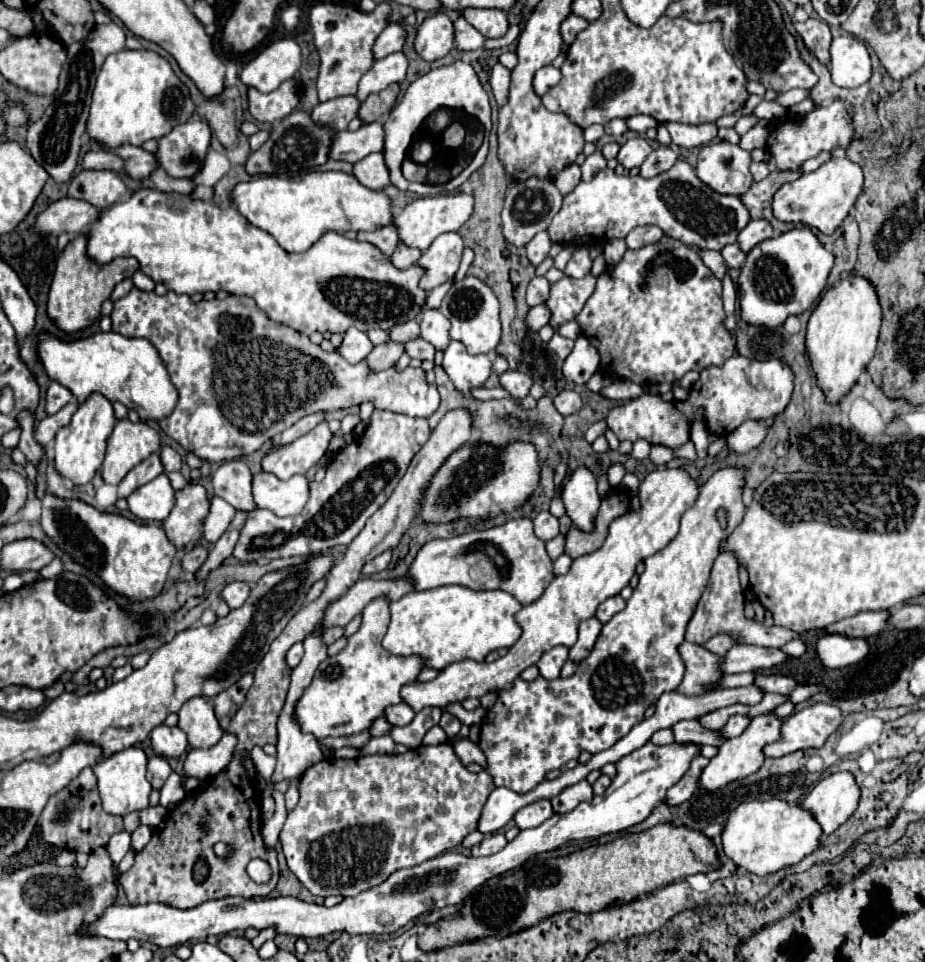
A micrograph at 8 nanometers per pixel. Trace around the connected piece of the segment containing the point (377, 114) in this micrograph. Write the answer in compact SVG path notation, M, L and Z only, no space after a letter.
M389 85L389 89L383 89L381 93L369 95L361 107L359 107L359 117L363 123L373 123L373 121L383 121L383 117L393 109L395 101L399 95L399 85Z

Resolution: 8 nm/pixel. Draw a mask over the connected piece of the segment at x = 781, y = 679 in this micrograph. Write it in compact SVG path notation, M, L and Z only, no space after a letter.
M761 673L755 675L753 685L759 687L763 693L781 693L781 695L787 695L797 687L795 679L791 679L791 677L785 677L785 675L761 675Z

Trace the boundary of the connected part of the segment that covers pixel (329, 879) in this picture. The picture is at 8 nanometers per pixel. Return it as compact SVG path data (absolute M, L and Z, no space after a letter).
M451 743L421 745L403 755L365 755L357 759L323 759L299 779L299 803L287 815L279 841L289 869L313 895L355 897L383 883L397 869L433 859L477 829L481 809L495 789L487 771L471 773Z

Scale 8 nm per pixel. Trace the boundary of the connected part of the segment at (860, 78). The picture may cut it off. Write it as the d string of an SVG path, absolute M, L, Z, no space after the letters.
M841 35L831 43L831 81L837 87L859 87L871 77L871 57L867 47L853 35Z

